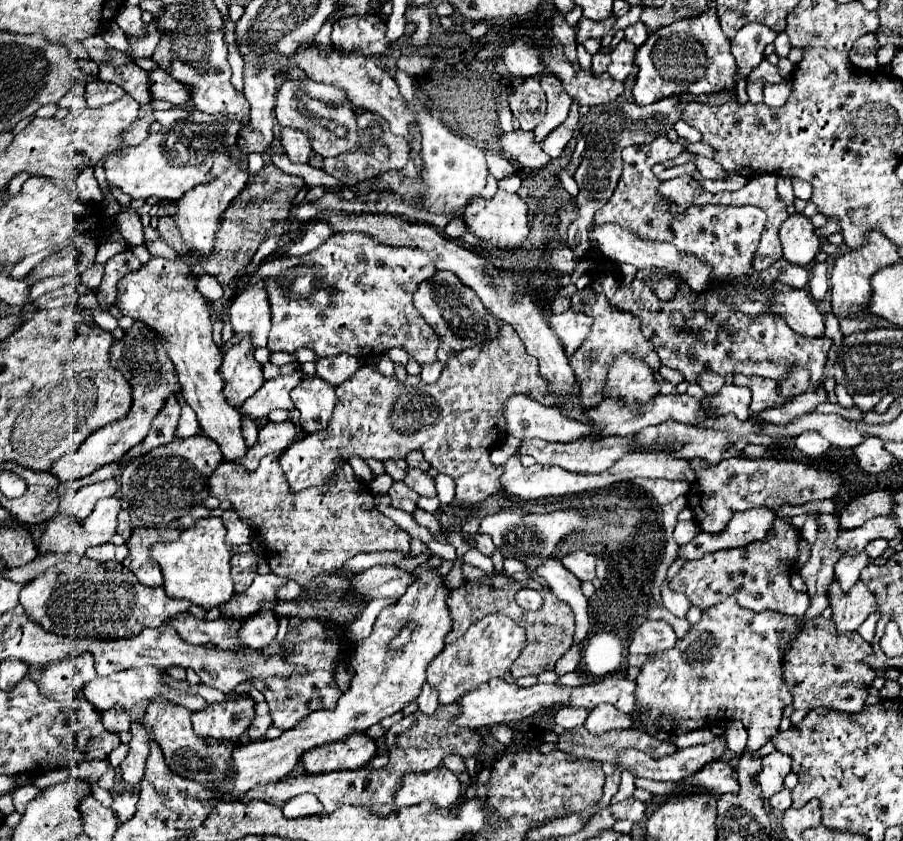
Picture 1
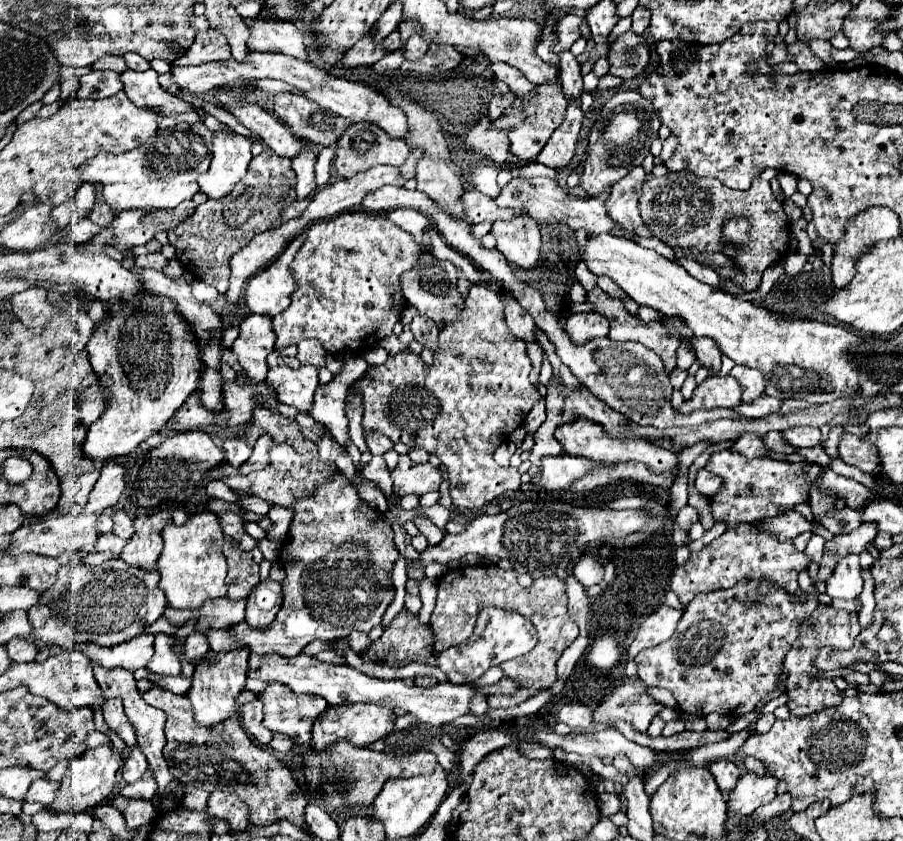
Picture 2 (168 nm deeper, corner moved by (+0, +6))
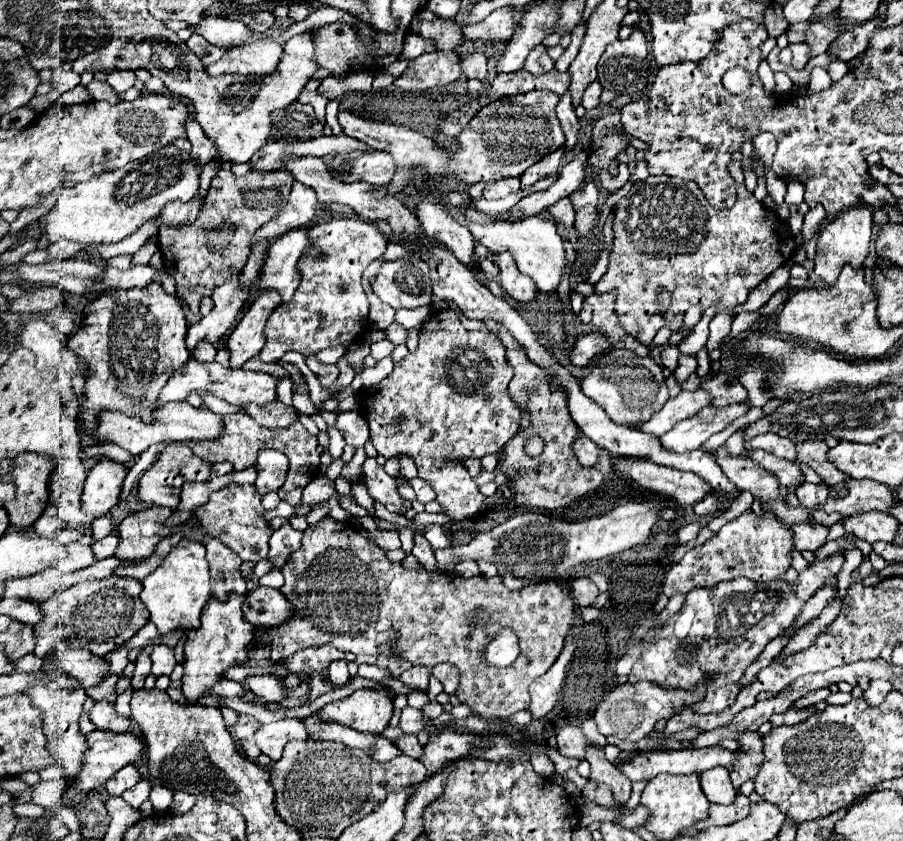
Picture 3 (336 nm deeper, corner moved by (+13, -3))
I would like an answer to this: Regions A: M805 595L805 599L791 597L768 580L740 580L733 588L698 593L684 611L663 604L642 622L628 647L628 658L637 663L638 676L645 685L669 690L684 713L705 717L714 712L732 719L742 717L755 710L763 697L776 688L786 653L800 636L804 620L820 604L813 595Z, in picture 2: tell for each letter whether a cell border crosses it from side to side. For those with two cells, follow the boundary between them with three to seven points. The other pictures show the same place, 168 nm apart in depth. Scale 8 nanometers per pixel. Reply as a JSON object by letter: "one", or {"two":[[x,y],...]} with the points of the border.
{"A":{"two":[[684,611],[670,637],[653,647],[644,648],[633,658]]}}

